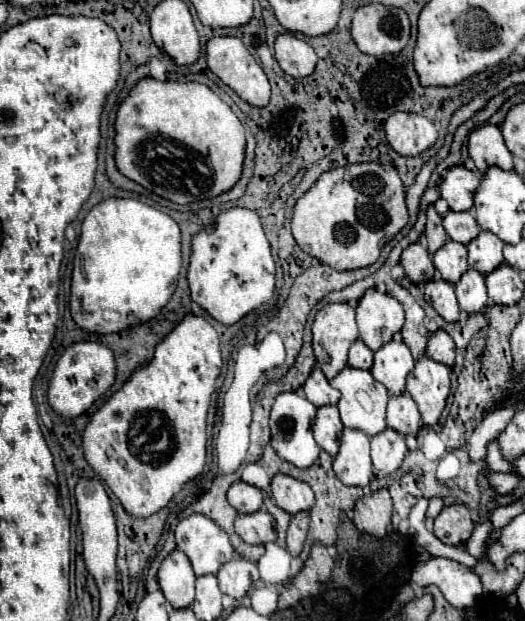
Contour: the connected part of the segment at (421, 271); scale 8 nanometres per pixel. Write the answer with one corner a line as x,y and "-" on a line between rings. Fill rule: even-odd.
413,242
403,250
401,266
405,268
407,278
413,280
415,284
435,278
435,266
433,266
431,254
423,242

